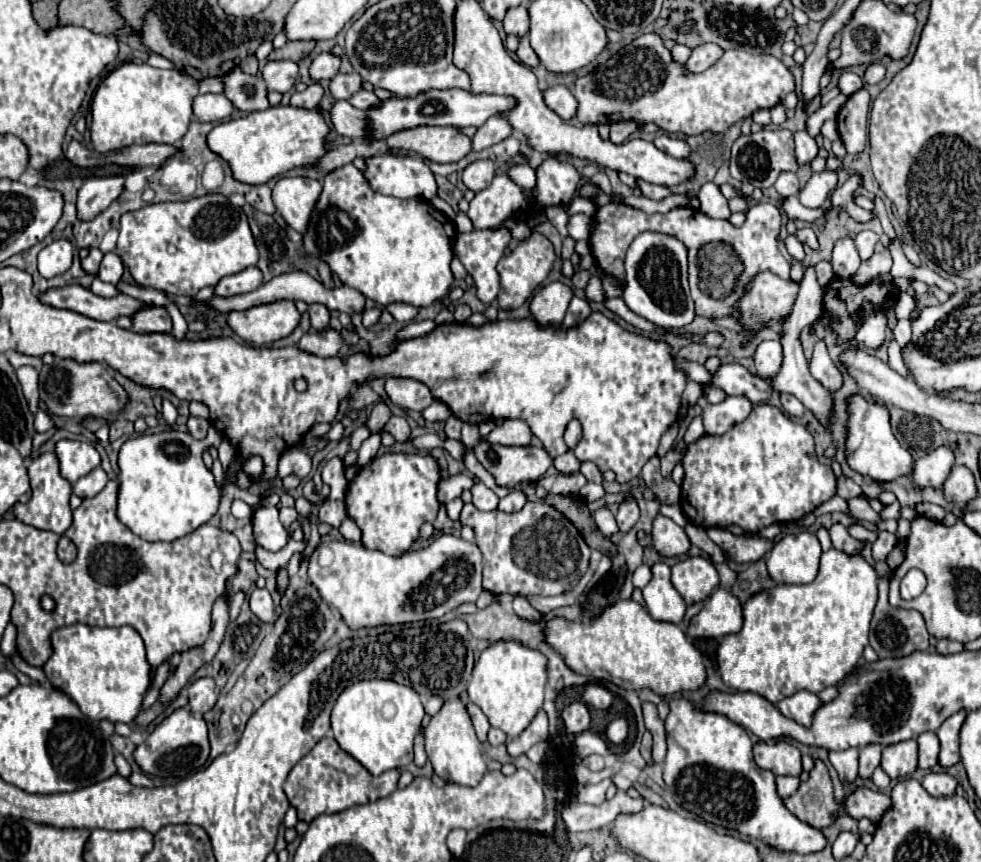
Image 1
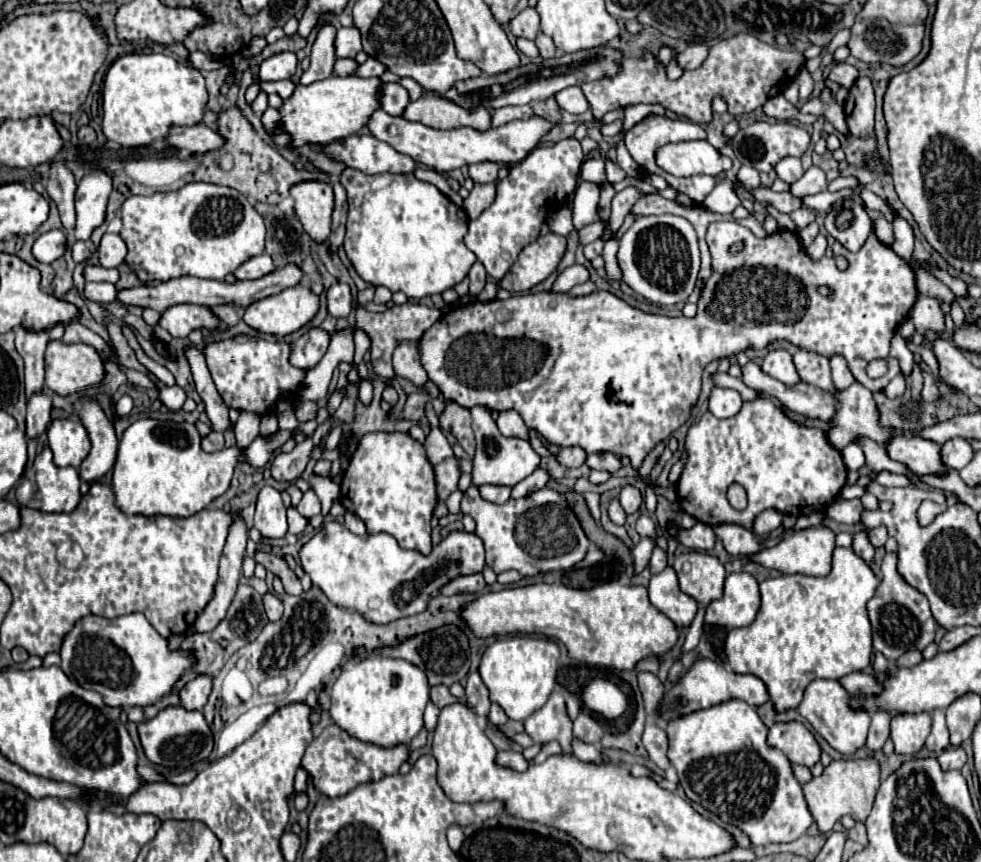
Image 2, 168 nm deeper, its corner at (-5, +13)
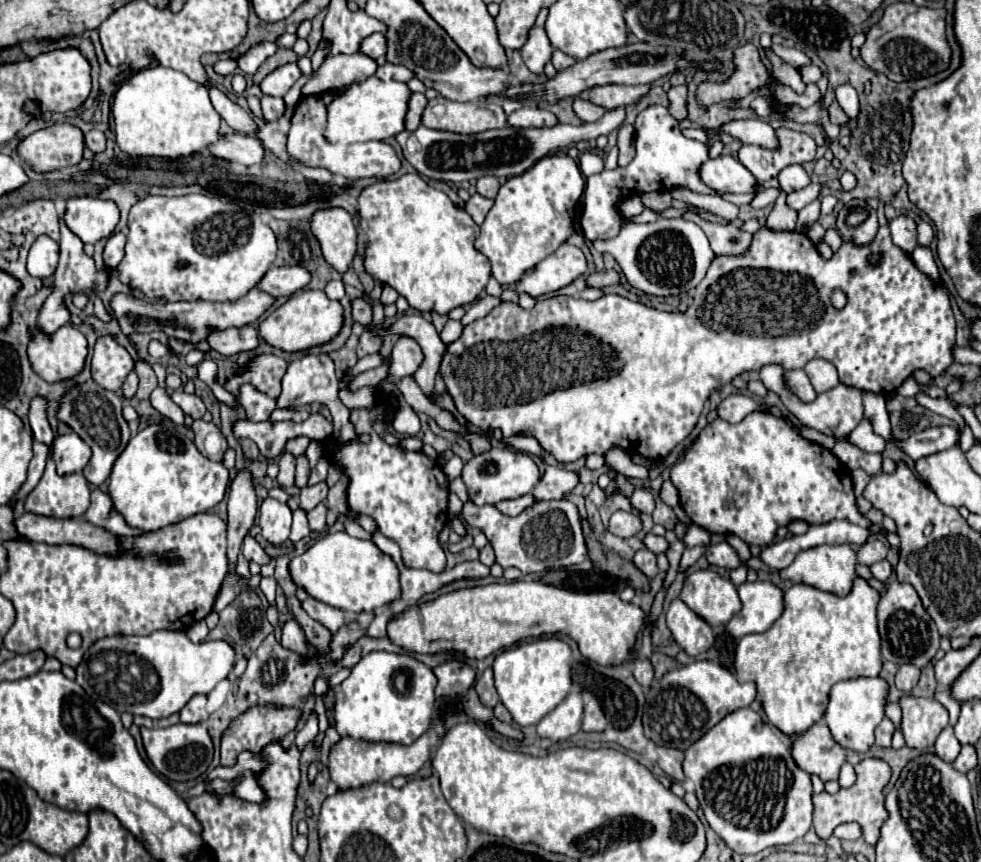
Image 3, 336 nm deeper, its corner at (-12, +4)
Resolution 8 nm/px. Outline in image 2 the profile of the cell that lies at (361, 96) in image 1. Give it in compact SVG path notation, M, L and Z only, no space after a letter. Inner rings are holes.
M385 83L381 87L381 107L389 115L401 117L407 103L409 103L409 93L401 83Z

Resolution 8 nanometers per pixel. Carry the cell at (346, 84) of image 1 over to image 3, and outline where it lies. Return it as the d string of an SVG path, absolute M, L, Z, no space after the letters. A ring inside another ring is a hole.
M384 64L384 66L378 66L376 70L376 76L384 82L390 82L390 80L398 80L398 82L408 82L414 72L410 72L408 68L404 66L396 66L396 64Z

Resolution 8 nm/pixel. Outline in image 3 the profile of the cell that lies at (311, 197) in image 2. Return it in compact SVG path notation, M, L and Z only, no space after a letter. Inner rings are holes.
M344 208L316 210L310 218L312 234L318 238L326 262L346 272L356 254L356 226Z

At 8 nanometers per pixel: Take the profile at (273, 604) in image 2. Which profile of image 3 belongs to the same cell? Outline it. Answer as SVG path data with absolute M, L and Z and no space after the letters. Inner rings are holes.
M294 618L286 620L284 626L282 626L282 646L288 648L288 650L294 650L294 652L300 652L300 654L306 654L306 646L304 646L304 634L298 626L298 622Z

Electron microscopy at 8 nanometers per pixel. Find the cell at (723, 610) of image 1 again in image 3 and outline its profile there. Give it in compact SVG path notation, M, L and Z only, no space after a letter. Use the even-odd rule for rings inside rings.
M744 582L738 586L738 596L742 600L742 610L738 614L734 614L730 618L730 622L726 624L726 632L730 636L734 636L736 640L746 636L746 634L754 634L754 632L766 632L782 614L784 606L782 606L782 590L776 588L770 582Z

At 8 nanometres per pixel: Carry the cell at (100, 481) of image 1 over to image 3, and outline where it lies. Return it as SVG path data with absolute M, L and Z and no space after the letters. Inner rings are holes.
M88 380L84 384L78 384L72 388L68 394L62 398L62 406L58 410L58 420L66 422L90 448L92 448L92 458L88 466L84 468L84 476L90 484L100 486L102 482L108 480L112 466L116 458L122 454L130 440L130 430L126 420L122 418L122 400L116 392L110 392L102 386L98 386L94 380Z

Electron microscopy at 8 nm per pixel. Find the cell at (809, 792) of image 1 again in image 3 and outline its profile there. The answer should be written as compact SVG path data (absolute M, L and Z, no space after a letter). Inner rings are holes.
M864 758L860 760L856 766L856 782L850 788L840 788L836 794L814 794L812 802L814 802L814 830L816 834L826 840L832 836L832 830L838 824L844 822L858 822L864 834L864 840L868 844L876 844L878 840L878 828L880 824L886 820L886 808L884 808L884 788L890 782L892 770L888 768L888 764L884 764L884 760L878 758Z

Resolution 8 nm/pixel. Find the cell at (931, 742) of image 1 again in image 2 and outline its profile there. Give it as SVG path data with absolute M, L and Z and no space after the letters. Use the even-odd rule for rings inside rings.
M935 709L931 715L933 715L933 727L931 727L931 733L927 737L925 747L931 753L939 755L941 751L945 751L949 747L949 731L947 731L947 725L945 725L945 711Z

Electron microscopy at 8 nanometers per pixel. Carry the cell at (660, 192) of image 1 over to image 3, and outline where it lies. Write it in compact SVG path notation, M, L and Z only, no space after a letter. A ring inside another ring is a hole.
M650 106L636 118L636 156L634 160L616 170L602 170L586 178L584 190L584 212L582 212L582 230L588 240L610 240L618 234L622 218L618 214L618 202L624 196L652 192L652 190L672 190L684 186L696 194L712 194L714 190L700 182L698 166L708 160L710 142L688 140L680 134L678 120L664 106Z

